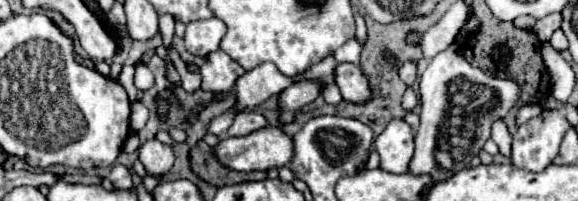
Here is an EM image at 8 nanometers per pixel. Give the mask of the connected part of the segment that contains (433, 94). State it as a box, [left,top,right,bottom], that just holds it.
[410,45,520,185]

